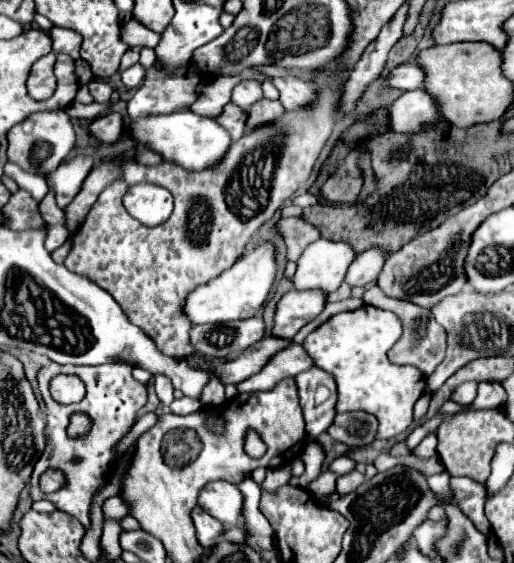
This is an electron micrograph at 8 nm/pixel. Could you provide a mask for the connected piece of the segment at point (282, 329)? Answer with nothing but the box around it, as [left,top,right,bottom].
[273,290,327,338]

